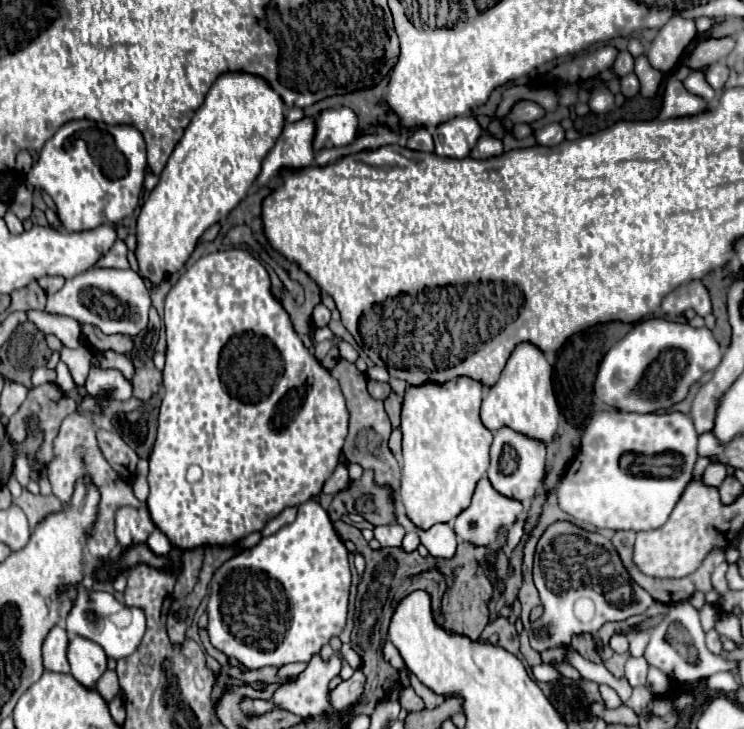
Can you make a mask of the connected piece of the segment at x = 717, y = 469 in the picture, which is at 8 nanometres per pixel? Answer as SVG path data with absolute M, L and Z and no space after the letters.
M713 462L713 464L709 464L709 466L705 468L705 472L703 472L701 480L703 480L703 484L705 484L705 486L721 486L721 482L725 480L725 476L727 476L725 466L721 466L721 464Z

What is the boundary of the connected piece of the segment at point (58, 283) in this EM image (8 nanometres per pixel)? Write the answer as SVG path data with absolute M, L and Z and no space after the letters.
M43 276L43 278L39 278L39 286L47 294L53 294L53 292L57 292L63 286L63 278L61 276Z

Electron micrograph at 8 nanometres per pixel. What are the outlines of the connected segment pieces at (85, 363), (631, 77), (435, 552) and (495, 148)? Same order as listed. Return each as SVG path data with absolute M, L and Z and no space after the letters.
M81 346L81 348L77 348L77 350L63 348L63 350L61 350L61 360L67 362L69 372L71 372L75 384L77 384L79 388L85 386L85 380L87 380L89 368L91 368L91 350L89 350L87 346Z
M627 74L621 78L621 92L627 98L633 98L635 94L639 94L639 80L635 74Z
M405 522L403 526L405 530L415 530L421 536L421 544L433 558L453 558L457 550L457 538L451 524L433 526L433 530L417 530L411 522Z
M483 134L477 144L471 150L473 158L491 158L491 156L499 156L503 152L503 144L497 138L491 138L487 134Z

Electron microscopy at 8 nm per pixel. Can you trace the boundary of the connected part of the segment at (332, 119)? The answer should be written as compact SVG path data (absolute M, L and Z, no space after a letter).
M329 108L321 110L315 118L315 138L313 150L347 146L355 140L357 132L357 116L349 108Z

